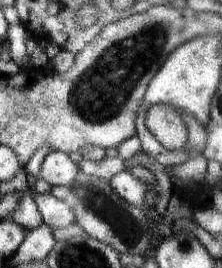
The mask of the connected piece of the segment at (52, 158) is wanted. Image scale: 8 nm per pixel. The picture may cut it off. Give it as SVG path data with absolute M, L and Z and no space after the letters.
M50 151L42 161L38 179L46 180L50 186L71 186L80 171L65 152Z

